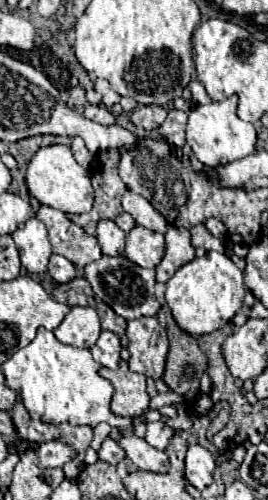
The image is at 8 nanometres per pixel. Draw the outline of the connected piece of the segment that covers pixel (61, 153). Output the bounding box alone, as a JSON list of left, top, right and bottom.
[26,146,94,214]

